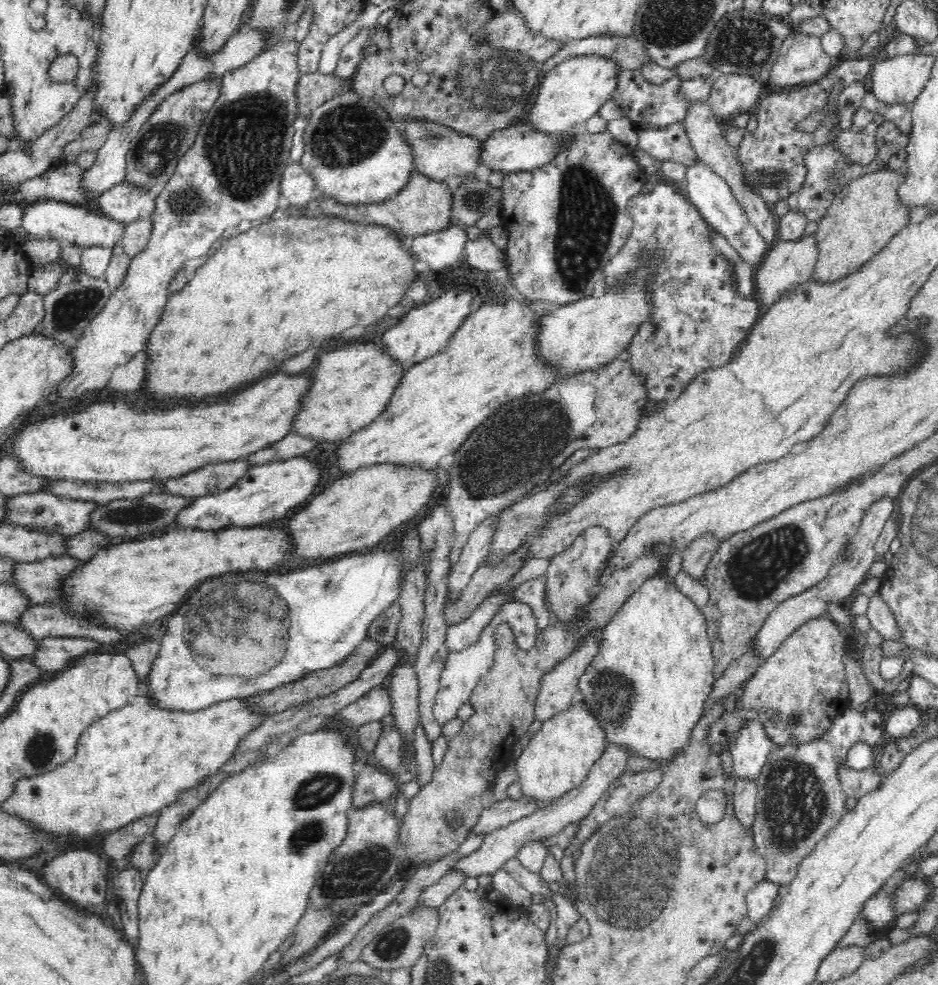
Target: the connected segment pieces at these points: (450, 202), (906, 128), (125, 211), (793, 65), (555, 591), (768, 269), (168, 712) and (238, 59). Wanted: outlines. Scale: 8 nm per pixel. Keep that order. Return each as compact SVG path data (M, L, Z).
M413 169L404 188L400 188L384 202L365 206L350 205L346 208L332 200L323 200L321 205L324 212L332 217L350 219L352 222L363 221L368 225L380 225L388 229L394 237L406 242L418 235L447 231L453 227L457 222L453 218L454 197L454 191L443 180L435 181Z
M867 90L862 96L861 106L875 112L878 120L894 124L900 134L909 134L911 130L912 102L886 103L882 102L876 95Z
M118 183L98 194L96 206L98 214L124 224L136 221L141 211L151 212L154 208L154 192L140 191Z
M792 32L782 42L767 81L767 87L772 86L772 90L777 91L807 87L827 77L834 67L835 60L822 48L818 37L807 33Z
M595 525L584 530L576 537L573 544L555 555L547 568L547 593L554 616L569 620L578 608L578 604L586 604L590 595L598 587L598 568L608 557L616 543L610 531L604 525Z
M812 236L800 238L796 242L776 242L776 245L763 255L753 272L758 300L767 307L776 304L792 288L810 279L814 264L816 264L816 247L814 247Z
M139 693L128 706L110 711L91 724L79 738L76 756L66 766L41 777L22 779L11 799L2 807L37 822L53 834L77 832L82 838L101 831L116 830L144 815L160 812L178 799L181 793L197 788L204 778L218 773L228 760L235 757L235 752L249 734L257 731L266 719L276 713L255 706L253 702L257 696L240 696L188 712L168 708L152 696Z
M240 27L235 36L228 40L226 46L214 58L214 71L218 78L225 72L241 68L251 59L256 58L262 44L261 36Z

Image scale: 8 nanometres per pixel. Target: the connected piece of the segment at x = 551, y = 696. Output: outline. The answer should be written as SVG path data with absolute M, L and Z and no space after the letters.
M597 635L586 639L571 657L543 676L535 702L535 717L538 720L545 721L568 710L579 699L578 680L596 652L596 639Z

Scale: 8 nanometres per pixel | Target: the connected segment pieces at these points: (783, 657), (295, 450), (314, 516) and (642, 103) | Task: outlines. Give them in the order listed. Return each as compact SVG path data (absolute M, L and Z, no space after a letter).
M823 615L801 625L784 638L742 684L738 696L746 709L758 714L760 727L772 748L781 749L823 739L841 714L852 709L842 667L842 652L847 650L846 637L829 619Z
M295 430L290 431L286 437L280 440L279 443L273 444L271 447L264 450L252 453L248 456L251 464L261 465L264 463L271 463L290 456L300 456L308 450L312 450L314 446L318 446L324 440L317 440L317 438L308 438Z
M376 462L358 466L344 478L336 479L320 496L306 504L290 520L298 554L303 560L354 554L382 542L404 522L416 518L426 508L443 483L436 486L437 466L430 468L417 462Z
M617 68L613 77L614 90L608 101L614 103L618 116L626 118L636 129L660 129L670 125L684 126L686 117L696 102L680 90L682 81L685 79L684 74L676 72L662 81L654 81L653 78L644 75L640 68Z

